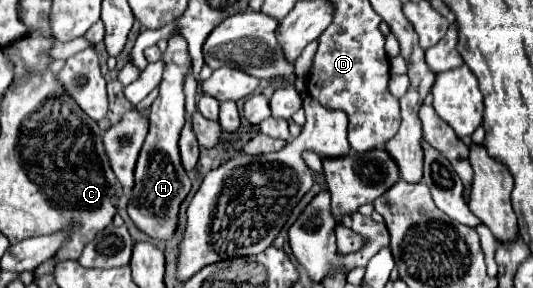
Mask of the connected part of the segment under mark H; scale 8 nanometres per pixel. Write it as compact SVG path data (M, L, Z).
M178 32L168 40L168 48L162 54L162 62L164 62L164 74L158 86L160 94L150 106L150 116L148 116L150 130L136 162L136 174L134 174L136 184L130 194L130 204L128 204L128 214L134 220L134 224L154 240L168 240L174 234L180 202L186 198L186 194L192 188L190 178L182 170L182 164L178 158L178 136L180 136L180 130L184 126L184 116L186 116L184 78L192 70L186 40Z

